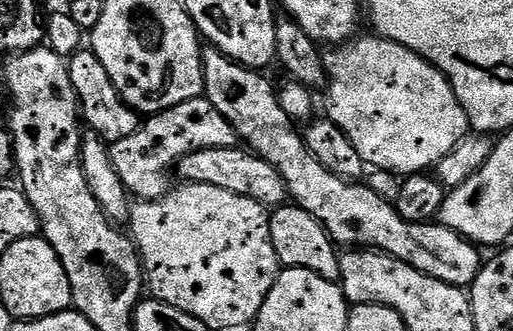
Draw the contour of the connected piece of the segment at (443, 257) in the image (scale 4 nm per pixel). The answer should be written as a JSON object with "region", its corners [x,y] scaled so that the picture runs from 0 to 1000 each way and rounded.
{"region":[[[405,136],[396,151],[396,284],[454,375],[460,420],[548,520],[565,607],[622,668],[655,737],[671,731],[676,749],[745,755],[828,834],[844,834],[867,858],[916,867],[945,789],[943,770],[934,770],[940,767],[936,746],[854,668],[789,665],[756,601],[752,610],[735,577],[706,562],[706,547],[641,523],[626,483],[610,471],[593,408],[589,417],[575,396],[577,372],[544,311],[540,272],[513,230],[503,211],[441,175],[419,139]]]}

